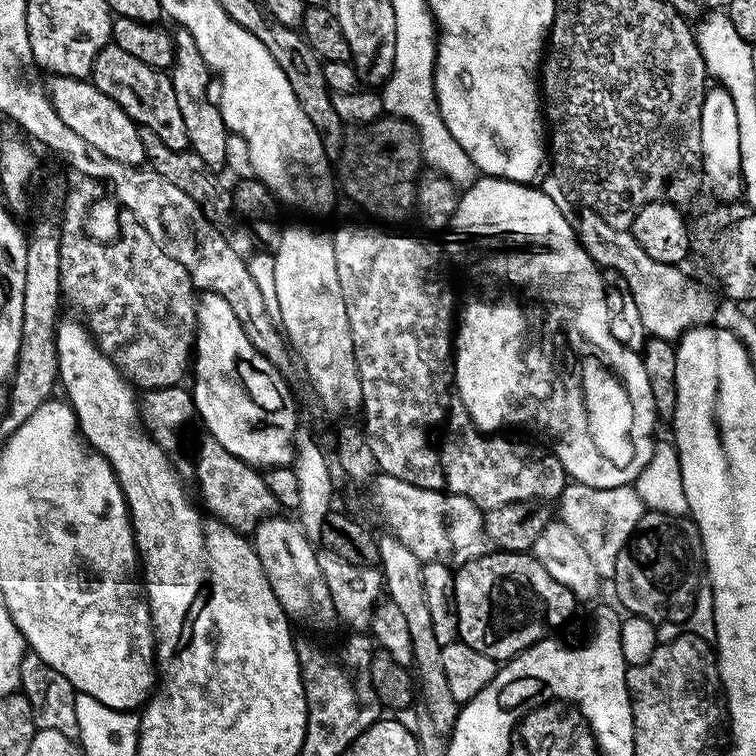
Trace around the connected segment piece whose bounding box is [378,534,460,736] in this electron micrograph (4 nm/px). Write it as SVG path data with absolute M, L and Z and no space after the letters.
M384 534L378 538L381 575L385 580L385 589L391 603L398 606L406 617L407 628L410 630L412 655L415 667L418 666L422 678L422 700L426 702L426 714L431 718L434 728L443 735L449 735L456 724L460 706L456 698L450 694L449 682L441 665L440 645L434 635L434 626L430 617L430 610L426 604L425 586L422 582L421 570L423 563L412 550L406 549L396 536Z

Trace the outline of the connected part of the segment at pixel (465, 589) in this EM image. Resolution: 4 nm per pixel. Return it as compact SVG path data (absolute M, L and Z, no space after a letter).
M489 551L476 560L466 562L455 569L456 613L458 614L459 639L470 650L478 650L478 654L486 654L486 658L497 662L507 662L527 648L533 648L538 641L551 637L555 628L560 628L576 612L578 601L576 596L562 582L554 582L536 560L535 555L527 552Z

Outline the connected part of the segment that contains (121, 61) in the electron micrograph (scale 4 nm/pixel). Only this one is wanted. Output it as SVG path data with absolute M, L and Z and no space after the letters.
M110 42L94 58L90 79L95 88L114 98L114 102L118 102L118 106L122 106L122 110L126 110L137 124L146 128L148 124L147 131L160 139L171 152L189 151L186 122L182 122L178 98L174 95L172 78L167 71L146 66L146 62L126 54L126 50Z

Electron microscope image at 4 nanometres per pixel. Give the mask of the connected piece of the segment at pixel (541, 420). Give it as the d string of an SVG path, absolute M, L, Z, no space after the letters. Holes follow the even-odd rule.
M481 175L475 184L467 185L460 192L460 201L454 212L454 218L450 225L450 232L456 235L456 252L460 255L460 260L464 263L464 268L468 271L468 276L472 279L472 289L468 292L468 305L464 308L464 313L459 313L458 327L454 332L454 363L456 366L456 389L462 398L462 406L466 406L466 410L470 414L470 418L475 422L477 428L485 434L496 434L499 428L537 428L550 445L550 451L558 458L558 462L562 462L562 466L566 470L569 481L585 484L586 486L594 486L595 488L613 488L614 486L629 486L642 474L642 470L652 460L652 455L656 453L658 437L656 437L656 420L658 421L658 413L654 406L654 394L650 390L650 378L646 378L646 370L644 369L644 361L639 351L622 346L622 342L618 342L618 338L614 338L614 334L610 334L610 322L612 321L612 313L608 311L608 294L606 285L601 272L597 265L592 263L590 254L580 245L580 237L577 229L570 221L564 217L564 212L547 196L544 192L539 192L539 187L530 184L515 184L509 180L499 180L497 176ZM468 236L480 236L476 241L472 241Z

